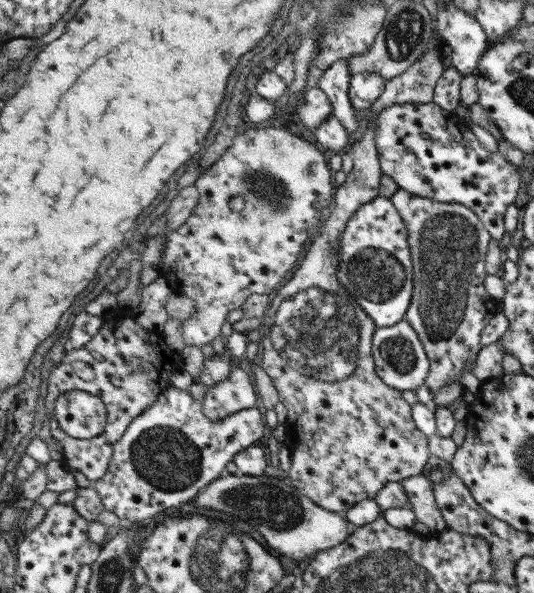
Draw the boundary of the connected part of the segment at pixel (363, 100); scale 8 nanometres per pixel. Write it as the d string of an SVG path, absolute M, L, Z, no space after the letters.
M371 72L352 74L349 95L353 109L370 110L386 90L386 82L381 74Z

